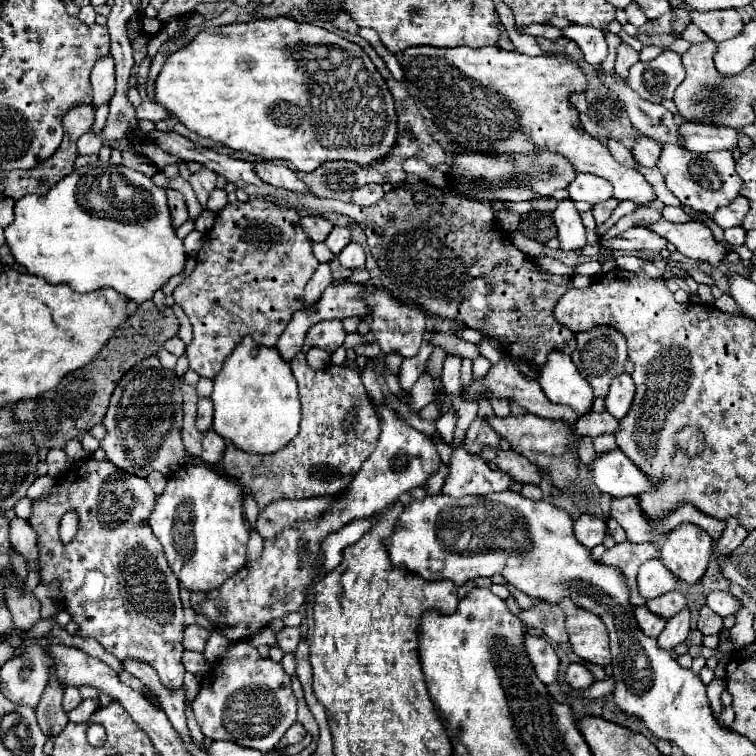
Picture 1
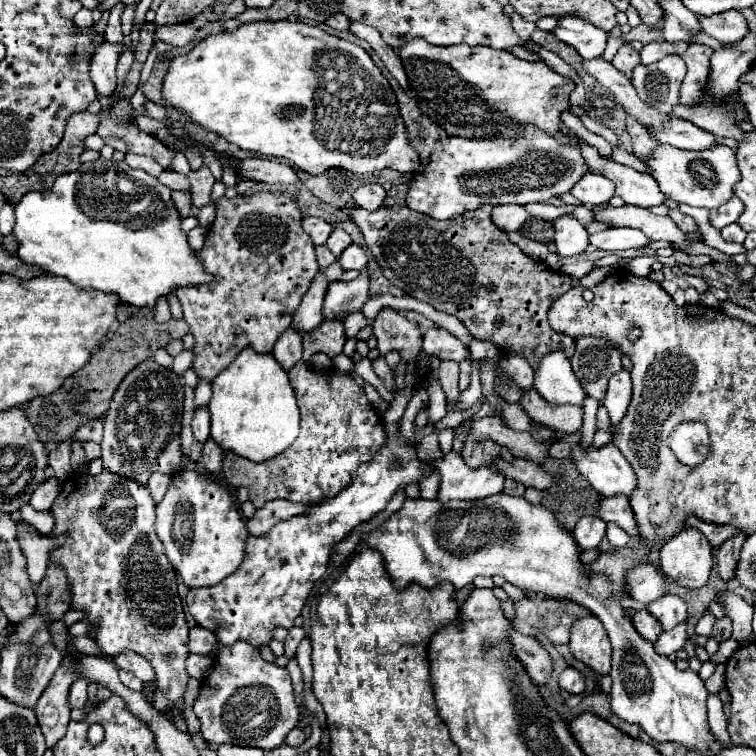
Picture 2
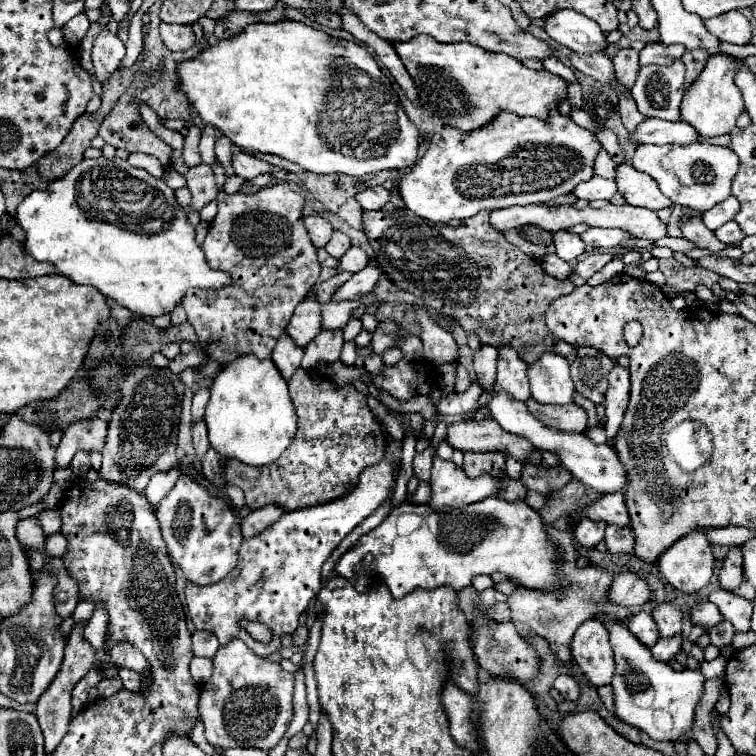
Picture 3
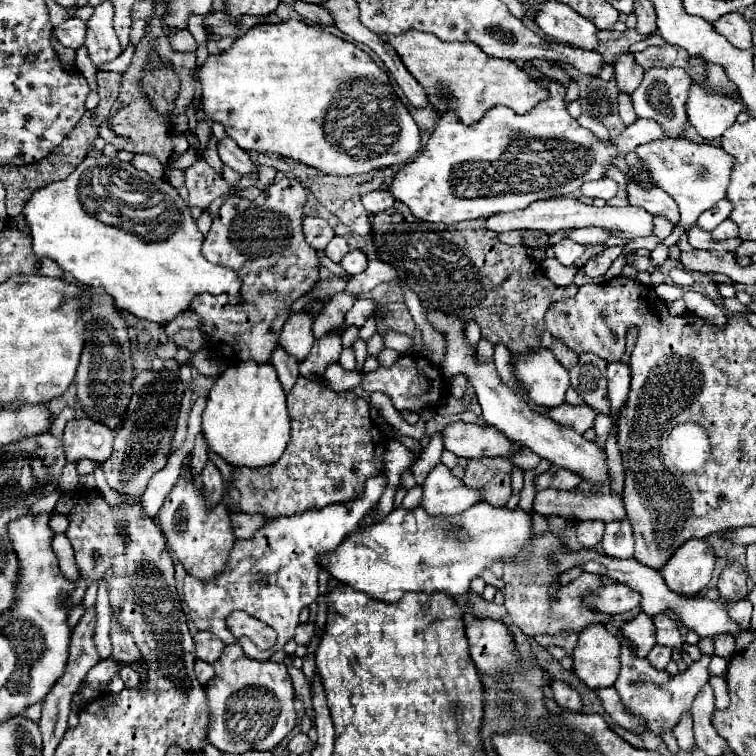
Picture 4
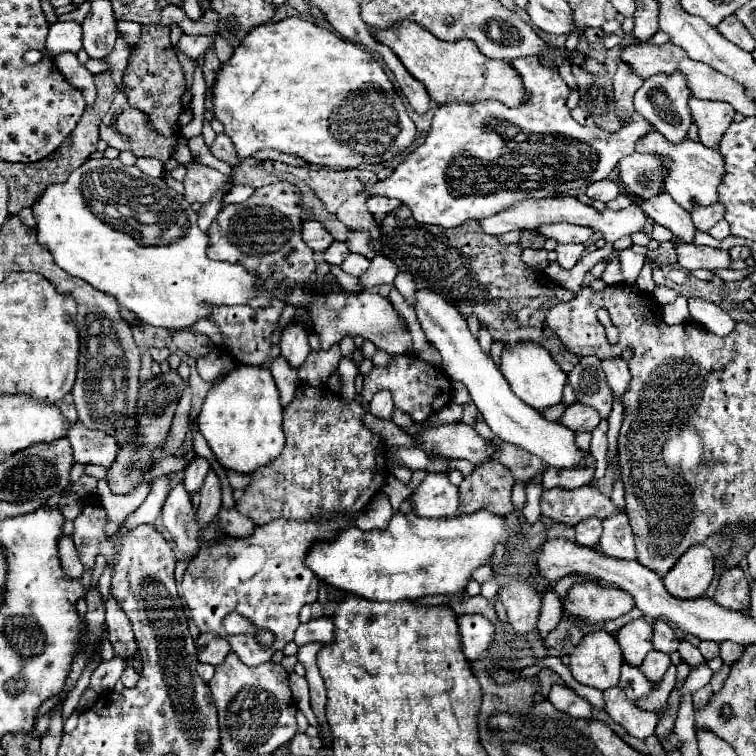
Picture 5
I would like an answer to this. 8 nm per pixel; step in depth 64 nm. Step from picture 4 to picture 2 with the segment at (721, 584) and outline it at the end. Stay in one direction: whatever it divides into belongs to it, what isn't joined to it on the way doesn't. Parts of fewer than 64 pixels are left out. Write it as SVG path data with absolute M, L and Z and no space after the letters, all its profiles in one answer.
M740 532L738 536L726 540L720 548L718 548L718 554L716 554L716 560L718 560L718 574L724 582L730 582L734 580L734 572L736 572L736 564L738 564L738 556L740 556L740 548L746 540L746 534Z

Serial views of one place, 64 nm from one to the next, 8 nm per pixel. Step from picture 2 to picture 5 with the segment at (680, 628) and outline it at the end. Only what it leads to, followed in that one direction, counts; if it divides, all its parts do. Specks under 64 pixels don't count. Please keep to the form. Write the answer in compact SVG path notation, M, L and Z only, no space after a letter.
M652 650L652 652L646 656L646 660L642 662L640 668L642 668L644 674L648 676L650 684L660 684L660 682L662 682L662 676L664 676L666 670L668 670L668 666L670 666L670 656Z

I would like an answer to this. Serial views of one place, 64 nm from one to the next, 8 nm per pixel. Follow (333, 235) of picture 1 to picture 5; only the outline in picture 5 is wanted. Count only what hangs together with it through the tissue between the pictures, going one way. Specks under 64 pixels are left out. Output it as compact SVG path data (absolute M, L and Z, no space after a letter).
M332 242L332 246L324 252L324 260L326 260L328 264L340 266L342 260L344 260L348 254L350 254L350 252L348 252L348 248L346 248L344 242Z

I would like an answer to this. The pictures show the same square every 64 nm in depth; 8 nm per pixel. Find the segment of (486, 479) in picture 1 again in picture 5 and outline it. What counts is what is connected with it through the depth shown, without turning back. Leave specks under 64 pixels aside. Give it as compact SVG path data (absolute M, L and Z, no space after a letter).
M428 474L420 482L420 486L412 492L412 496L408 500L412 502L412 512L416 516L424 516L424 518L452 518L454 512L460 506L458 488L448 482L448 476L446 474Z

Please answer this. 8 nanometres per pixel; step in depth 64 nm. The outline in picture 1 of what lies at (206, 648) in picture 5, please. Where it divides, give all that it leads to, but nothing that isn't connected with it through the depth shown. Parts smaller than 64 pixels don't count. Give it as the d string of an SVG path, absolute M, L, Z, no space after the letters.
M198 624L186 626L184 630L184 648L194 650L194 652L204 652L204 646L210 638L210 632Z

